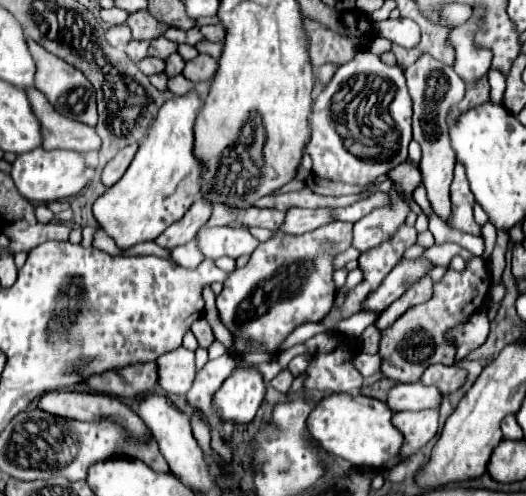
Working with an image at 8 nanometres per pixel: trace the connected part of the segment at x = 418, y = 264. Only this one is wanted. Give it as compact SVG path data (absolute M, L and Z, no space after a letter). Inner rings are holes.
M403 259L399 261L391 273L383 279L383 283L377 287L377 291L369 293L367 299L361 303L363 311L381 313L387 309L395 299L399 299L421 275L427 273L431 265L421 259Z

